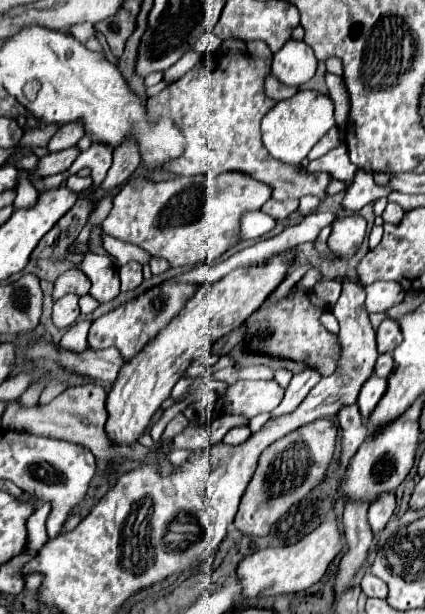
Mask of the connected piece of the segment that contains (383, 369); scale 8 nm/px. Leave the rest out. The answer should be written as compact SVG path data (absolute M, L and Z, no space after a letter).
M380 354L378 356L378 362L376 362L376 368L374 368L374 374L376 376L382 376L382 378L388 378L390 372L392 372L392 354Z

